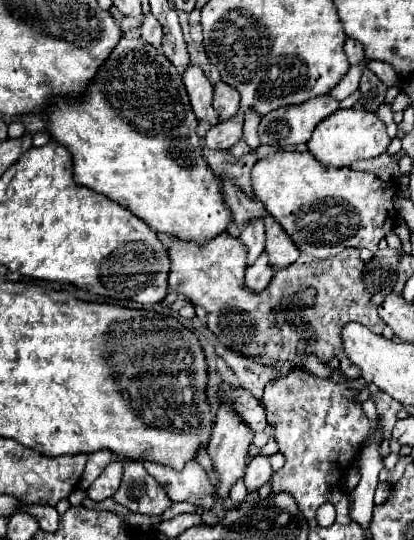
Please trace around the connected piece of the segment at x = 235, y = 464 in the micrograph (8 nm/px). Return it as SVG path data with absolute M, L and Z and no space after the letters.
M225 400L219 406L219 410L217 410L217 420L215 420L215 426L213 426L213 436L211 436L211 442L207 446L207 452L209 452L209 456L213 460L213 466L215 466L215 472L221 478L221 484L217 488L217 494L219 494L221 500L227 498L227 494L229 494L231 486L235 484L235 480L243 478L251 442L253 442L253 432L247 428L247 424L243 426L243 418L235 412L231 400Z

